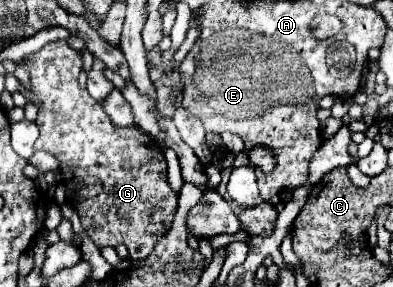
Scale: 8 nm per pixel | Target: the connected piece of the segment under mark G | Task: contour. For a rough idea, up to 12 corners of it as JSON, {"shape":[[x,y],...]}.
{"shape":[[65,40],[23,58],[35,150],[89,238],[147,258],[179,194],[163,148],[79,86]]}

